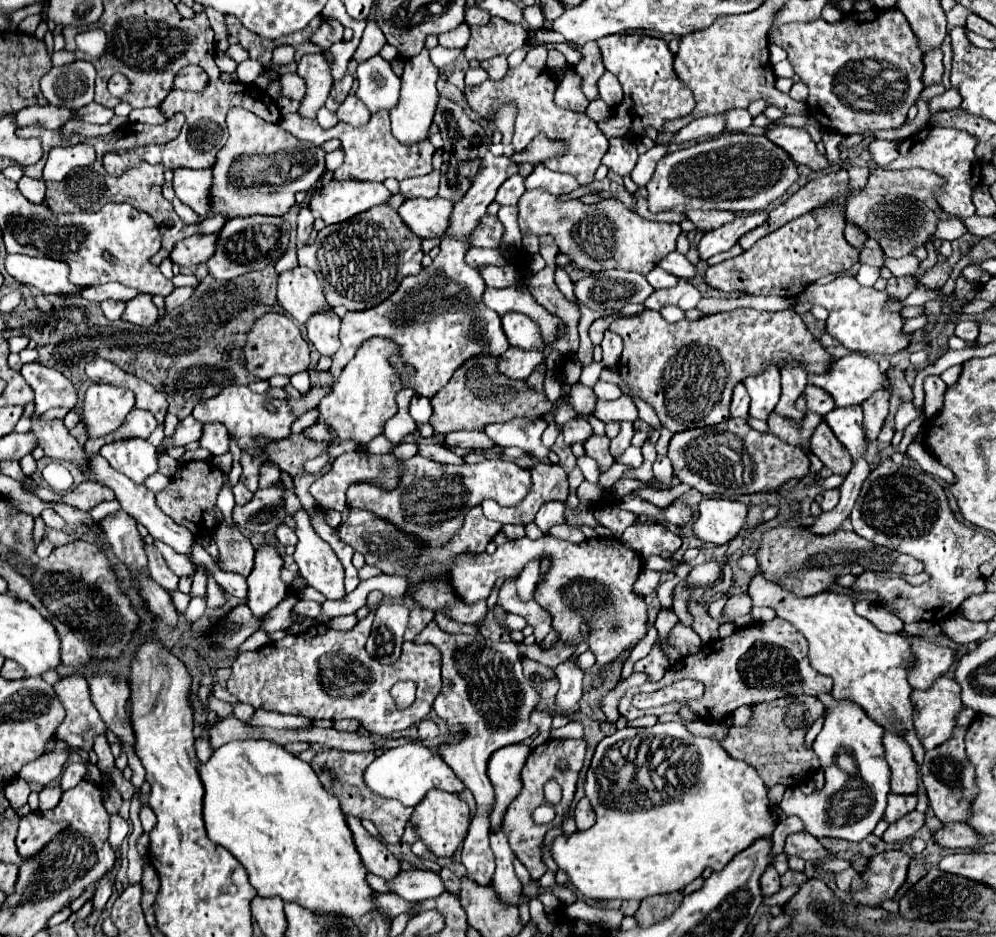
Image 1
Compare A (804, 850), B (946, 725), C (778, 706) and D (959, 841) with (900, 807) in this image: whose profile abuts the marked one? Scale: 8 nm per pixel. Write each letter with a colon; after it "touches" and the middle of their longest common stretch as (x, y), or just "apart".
A: apart
B: apart
C: apart
D: apart

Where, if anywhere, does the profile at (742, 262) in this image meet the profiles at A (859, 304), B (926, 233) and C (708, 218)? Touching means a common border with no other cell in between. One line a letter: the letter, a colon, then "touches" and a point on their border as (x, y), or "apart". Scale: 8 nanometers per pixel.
A: touches (808, 288)
B: touches (845, 226)
C: apart

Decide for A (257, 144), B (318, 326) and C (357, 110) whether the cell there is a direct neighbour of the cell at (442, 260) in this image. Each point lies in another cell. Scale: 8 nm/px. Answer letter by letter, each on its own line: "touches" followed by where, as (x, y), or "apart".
A: apart
B: touches (338, 338)
C: apart

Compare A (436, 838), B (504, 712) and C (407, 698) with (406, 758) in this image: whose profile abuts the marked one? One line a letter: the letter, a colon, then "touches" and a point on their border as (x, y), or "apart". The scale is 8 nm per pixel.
A: touches (434, 789)
B: touches (453, 769)
C: apart

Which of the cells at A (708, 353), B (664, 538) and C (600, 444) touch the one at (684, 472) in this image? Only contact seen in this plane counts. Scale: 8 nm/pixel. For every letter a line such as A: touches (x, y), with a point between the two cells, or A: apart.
A: touches (702, 427)
B: apart
C: apart

